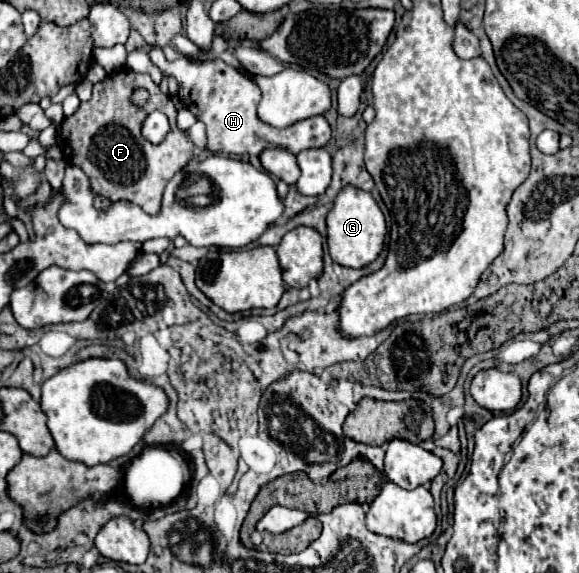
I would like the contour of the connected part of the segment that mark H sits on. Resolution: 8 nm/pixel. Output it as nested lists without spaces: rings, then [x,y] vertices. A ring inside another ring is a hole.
[[[150,47],[148,57],[164,75],[174,75],[178,79],[178,97],[194,113],[194,117],[206,125],[208,149],[212,153],[258,157],[262,151],[266,151],[266,147],[282,147],[290,153],[300,153],[304,149],[324,147],[332,137],[332,129],[324,115],[302,119],[286,129],[276,129],[268,123],[262,123],[256,113],[258,101],[262,97],[258,85],[248,75],[226,65],[220,59],[214,59],[210,63],[194,63],[186,57],[168,61],[160,47]]]

